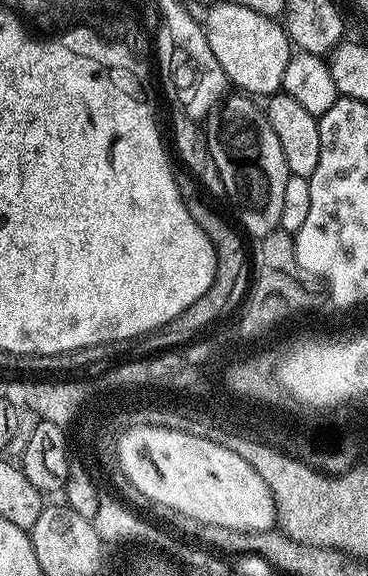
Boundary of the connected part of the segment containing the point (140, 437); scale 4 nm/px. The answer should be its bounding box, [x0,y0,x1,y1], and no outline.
[116,427,277,531]

